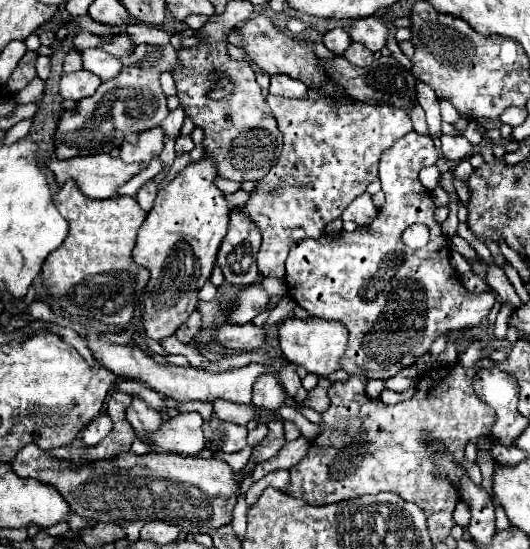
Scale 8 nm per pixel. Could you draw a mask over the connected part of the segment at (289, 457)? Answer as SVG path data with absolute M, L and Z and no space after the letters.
M299 436L297 440L293 440L293 442L287 442L281 450L279 450L279 454L275 456L275 458L271 458L271 460L265 460L265 462L259 462L257 466L255 466L255 470L253 470L253 480L257 482L257 480L261 480L265 474L269 474L271 470L277 470L277 468L291 468L291 466L295 466L305 454L307 454L307 450L309 450L309 440L305 440L303 436Z

